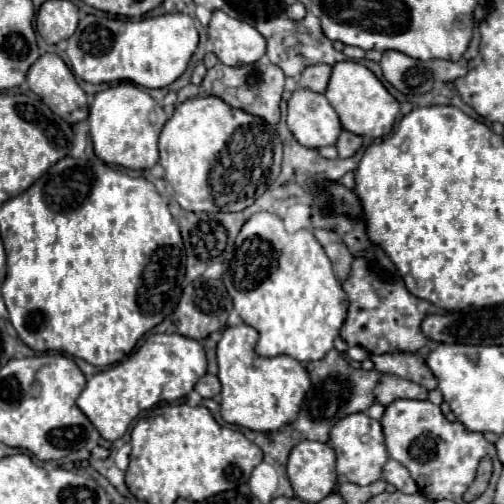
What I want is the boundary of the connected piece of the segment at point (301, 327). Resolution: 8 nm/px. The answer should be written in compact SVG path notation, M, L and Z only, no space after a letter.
M257 212L243 224L235 244L235 258L229 264L233 286L225 288L243 322L259 332L255 352L265 358L287 354L299 362L323 358L339 336L349 298L313 232L289 234L279 216Z

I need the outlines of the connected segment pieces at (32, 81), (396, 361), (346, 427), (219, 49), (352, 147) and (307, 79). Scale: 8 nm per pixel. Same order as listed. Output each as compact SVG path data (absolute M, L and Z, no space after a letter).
M43 54L27 72L27 84L29 88L41 96L41 100L55 112L59 114L65 122L77 124L87 118L89 114L89 104L83 88L77 84L73 72L67 68L67 64L57 56L57 54Z
M413 352L407 354L383 354L383 356L371 356L375 370L381 374L395 374L399 378L411 380L427 390L437 388L437 380L427 368L427 364L417 358Z
M349 414L343 422L337 422L329 434L329 444L337 454L337 474L353 484L367 486L381 478L381 468L387 462L387 450L383 442L383 432L379 420L363 414Z
M215 10L207 26L215 56L227 66L253 64L265 54L265 38L247 22L235 20L221 10Z
M343 130L343 132L339 134L337 144L335 144L335 146L337 146L337 152L339 152L339 158L349 158L349 156L353 156L353 154L361 148L361 142L363 142L361 136Z
M315 64L303 70L299 86L301 88L309 88L313 92L325 92L327 82L331 76L331 66L329 64Z

